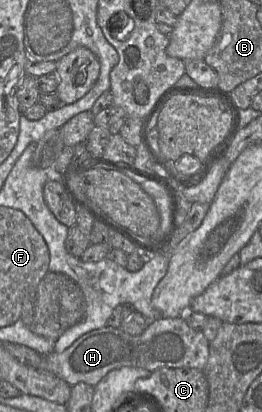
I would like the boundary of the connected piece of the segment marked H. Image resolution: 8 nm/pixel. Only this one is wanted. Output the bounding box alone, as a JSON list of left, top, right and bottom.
[44,317,209,386]

